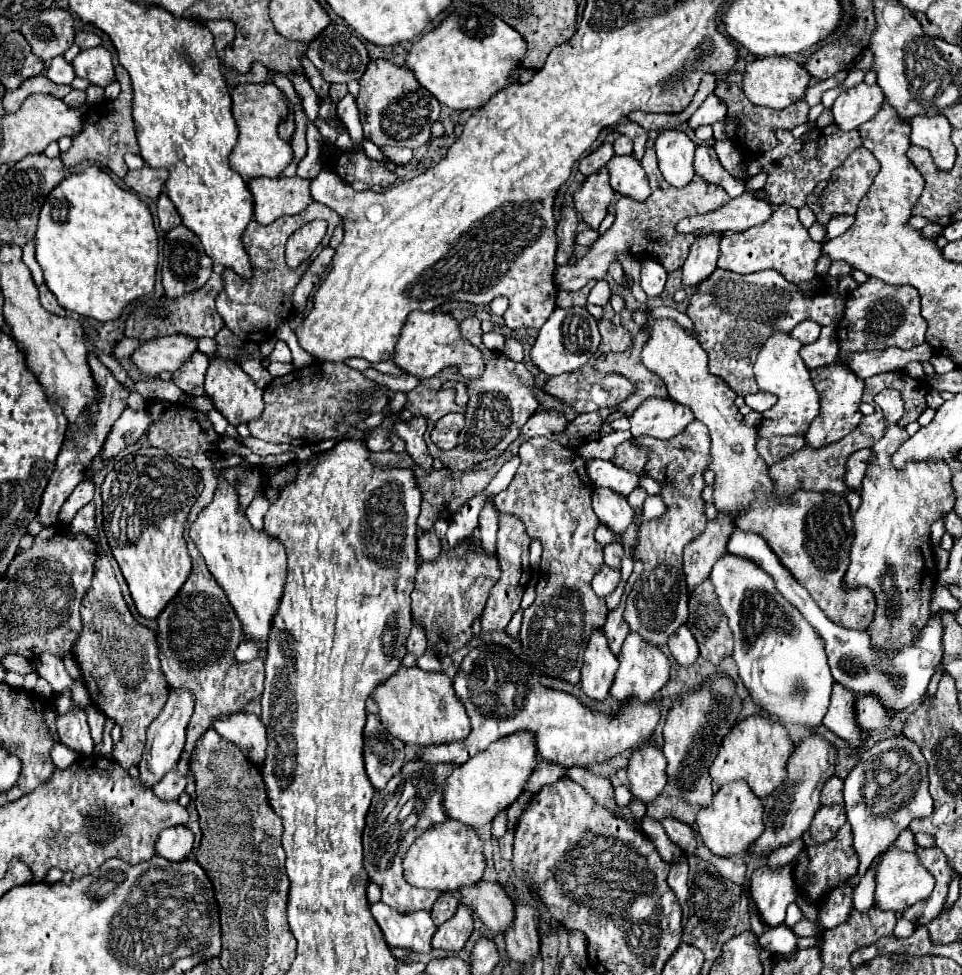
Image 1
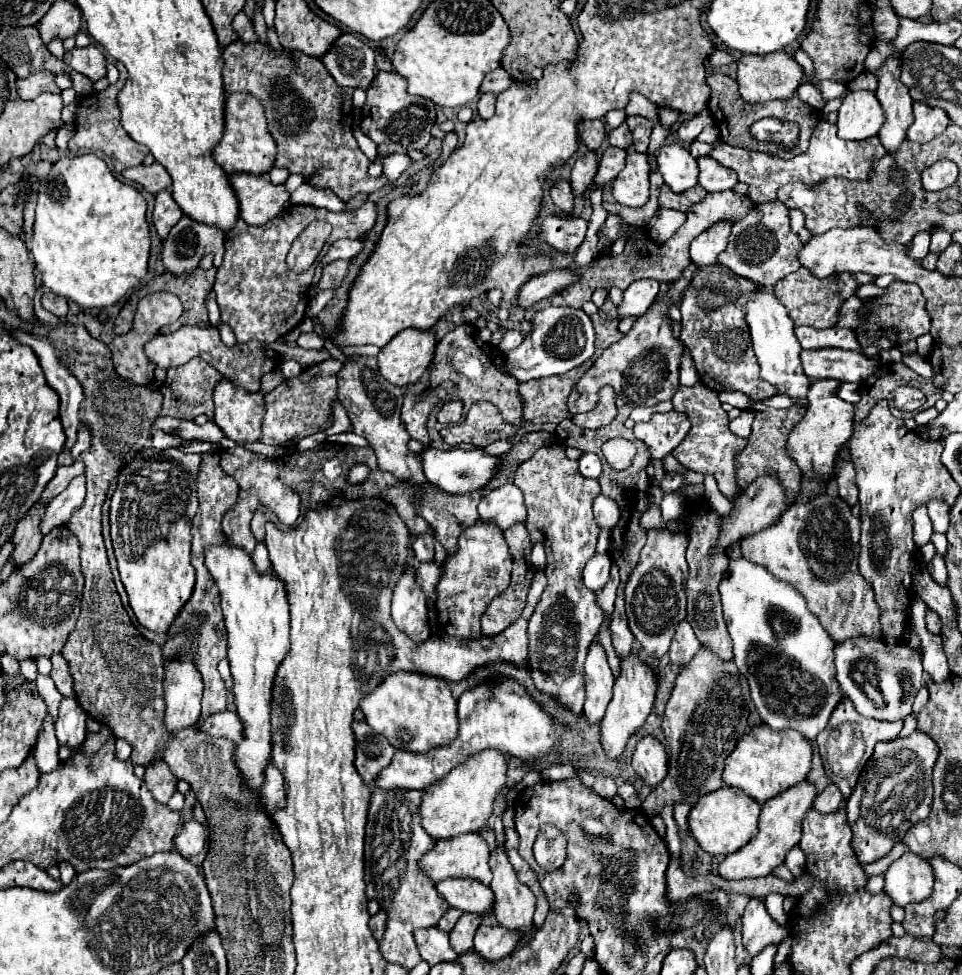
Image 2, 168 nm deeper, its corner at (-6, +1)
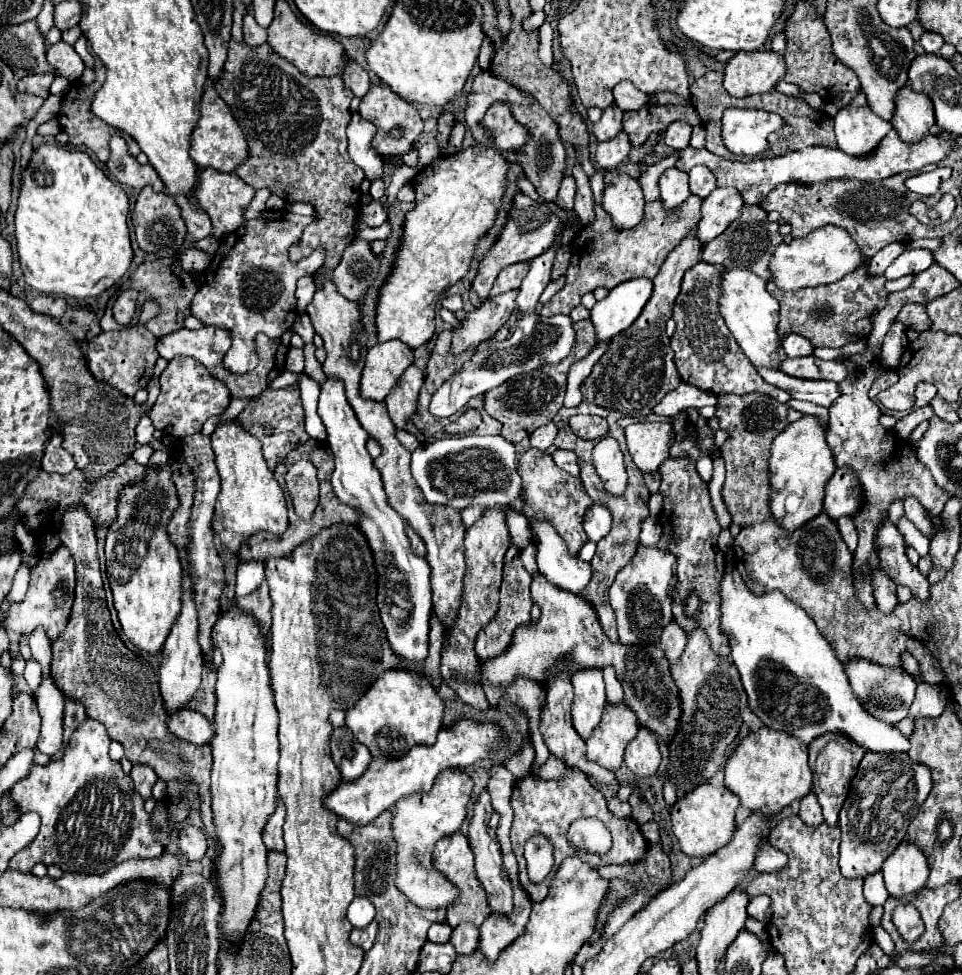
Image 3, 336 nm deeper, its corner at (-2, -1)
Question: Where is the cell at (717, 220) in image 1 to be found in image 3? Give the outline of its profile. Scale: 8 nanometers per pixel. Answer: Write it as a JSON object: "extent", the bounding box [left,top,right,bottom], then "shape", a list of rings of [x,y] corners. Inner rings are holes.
{"extent":[539,196,701,316],"shape":[[[689,196],[685,204],[677,210],[665,210],[659,200],[645,204],[643,220],[631,230],[613,230],[609,214],[595,202],[595,220],[589,226],[581,226],[577,238],[573,240],[571,248],[571,262],[565,272],[565,286],[547,302],[543,304],[539,316],[555,316],[555,314],[569,314],[579,302],[585,292],[593,292],[595,288],[603,286],[607,290],[615,288],[623,280],[631,278],[649,278],[653,280],[659,272],[667,254],[679,244],[679,240],[701,220],[701,198]]]}

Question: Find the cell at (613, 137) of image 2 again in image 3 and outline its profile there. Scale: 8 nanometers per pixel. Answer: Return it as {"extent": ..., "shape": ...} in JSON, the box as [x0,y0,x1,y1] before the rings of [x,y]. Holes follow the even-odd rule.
{"extent":[593,104,623,142],"shape":[[[611,104],[607,110],[603,110],[601,120],[593,124],[593,136],[595,136],[599,142],[611,140],[611,138],[617,136],[617,132],[623,128],[623,126],[621,126],[621,118],[623,118],[621,108],[617,108],[615,104]]]}

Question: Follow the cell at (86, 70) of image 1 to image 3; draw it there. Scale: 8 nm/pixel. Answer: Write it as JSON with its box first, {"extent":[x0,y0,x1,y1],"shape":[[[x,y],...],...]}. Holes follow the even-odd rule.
{"extent":[47,42,85,82],"shape":[[[57,42],[47,48],[47,62],[57,70],[59,76],[65,76],[71,82],[81,78],[85,66],[75,48],[65,42]]]}

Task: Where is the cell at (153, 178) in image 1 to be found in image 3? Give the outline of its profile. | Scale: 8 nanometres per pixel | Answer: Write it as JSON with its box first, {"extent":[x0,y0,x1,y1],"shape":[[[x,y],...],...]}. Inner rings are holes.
{"extent":[107,134,165,192],"shape":[[[117,134],[109,140],[109,160],[107,160],[107,170],[111,172],[111,176],[125,186],[131,186],[135,190],[141,190],[145,186],[151,186],[155,192],[161,192],[165,188],[165,184],[161,182],[161,178],[157,176],[157,172],[153,170],[151,164],[141,166],[135,156],[129,154],[125,140]]]}

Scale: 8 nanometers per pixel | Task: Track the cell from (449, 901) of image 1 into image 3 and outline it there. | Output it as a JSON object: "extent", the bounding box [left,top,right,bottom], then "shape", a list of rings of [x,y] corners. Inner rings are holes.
{"extent":[427,922,451,944],"shape":[[[445,922],[443,924],[433,924],[431,928],[429,928],[429,936],[427,936],[431,942],[435,942],[435,944],[445,944],[445,942],[449,942],[449,938],[451,938],[451,926],[447,926]]]}

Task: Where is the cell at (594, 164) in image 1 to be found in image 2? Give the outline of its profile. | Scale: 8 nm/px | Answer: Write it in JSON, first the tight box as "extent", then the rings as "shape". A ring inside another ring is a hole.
{"extent":[571,152,599,192],"shape":[[[587,152],[583,158],[579,158],[571,170],[571,188],[573,192],[587,192],[595,174],[597,174],[599,158],[595,152]]]}

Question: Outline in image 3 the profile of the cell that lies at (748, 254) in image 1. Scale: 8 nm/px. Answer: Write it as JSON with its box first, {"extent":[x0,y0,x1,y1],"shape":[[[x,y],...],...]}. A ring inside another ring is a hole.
{"extent":[701,206,783,280],"shape":[[[745,206],[743,214],[729,224],[729,228],[721,234],[709,240],[701,252],[701,260],[709,264],[719,264],[723,268],[739,268],[749,270],[761,276],[763,280],[769,280],[769,260],[773,256],[773,250],[783,242],[783,236],[779,234],[779,224],[767,220],[767,212],[759,206]]]}

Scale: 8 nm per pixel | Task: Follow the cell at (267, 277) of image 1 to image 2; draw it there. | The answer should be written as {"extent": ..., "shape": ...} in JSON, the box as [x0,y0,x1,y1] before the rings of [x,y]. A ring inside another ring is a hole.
{"extent":[213,202,375,342],"shape":[[[365,202],[349,212],[331,212],[315,206],[289,206],[265,226],[251,226],[245,220],[239,220],[233,228],[233,242],[231,232],[225,238],[223,264],[217,270],[217,280],[213,286],[221,308],[221,320],[233,328],[237,342],[275,342],[303,322],[307,310],[307,290],[311,286],[315,266],[311,266],[307,272],[295,274],[287,268],[285,256],[293,240],[313,220],[327,220],[333,226],[333,234],[329,238],[331,246],[337,238],[361,238],[373,226],[375,216],[375,204]]]}

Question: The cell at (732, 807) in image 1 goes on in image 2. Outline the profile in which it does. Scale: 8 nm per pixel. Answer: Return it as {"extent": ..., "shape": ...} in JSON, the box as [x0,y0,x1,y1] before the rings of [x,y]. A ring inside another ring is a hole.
{"extent":[689,786,761,858],"shape":[[[723,786],[721,790],[701,796],[701,800],[693,806],[693,810],[689,812],[689,830],[691,836],[699,842],[699,846],[707,854],[715,858],[717,856],[725,858],[727,854],[745,846],[753,838],[753,834],[757,834],[759,814],[761,814],[761,804],[757,800],[745,796],[743,790]]]}

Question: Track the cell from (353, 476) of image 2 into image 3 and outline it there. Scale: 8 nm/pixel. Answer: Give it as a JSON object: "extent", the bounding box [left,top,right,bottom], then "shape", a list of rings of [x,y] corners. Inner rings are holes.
{"extent":[317,378,431,662],"shape":[[[327,378],[321,386],[317,412],[327,430],[327,442],[335,456],[333,492],[339,502],[361,512],[357,528],[361,528],[377,564],[377,606],[381,622],[389,638],[389,646],[399,660],[423,662],[429,652],[429,620],[431,620],[431,582],[429,564],[425,558],[417,558],[405,536],[405,522],[389,506],[383,490],[381,474],[373,464],[365,444],[369,434],[357,422],[353,408],[345,398],[345,388],[339,378]]]}

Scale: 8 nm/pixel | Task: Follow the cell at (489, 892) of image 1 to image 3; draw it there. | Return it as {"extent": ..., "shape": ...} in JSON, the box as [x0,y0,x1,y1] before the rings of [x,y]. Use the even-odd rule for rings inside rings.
{"extent":[393,770,473,908],"shape":[[[443,770],[437,780],[433,782],[433,788],[423,794],[411,794],[397,804],[393,804],[393,840],[397,842],[397,876],[395,884],[397,888],[419,908],[447,908],[459,894],[459,890],[445,880],[441,872],[433,868],[431,852],[437,840],[443,836],[449,836],[457,832],[465,820],[467,814],[467,802],[471,798],[473,782],[469,776],[465,776],[461,770]]]}

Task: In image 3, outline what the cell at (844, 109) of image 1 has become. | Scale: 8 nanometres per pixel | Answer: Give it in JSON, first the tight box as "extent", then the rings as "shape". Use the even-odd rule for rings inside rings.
{"extent":[837,106,891,158],"shape":[[[845,106],[837,114],[837,148],[855,158],[871,156],[891,128],[869,106]]]}

